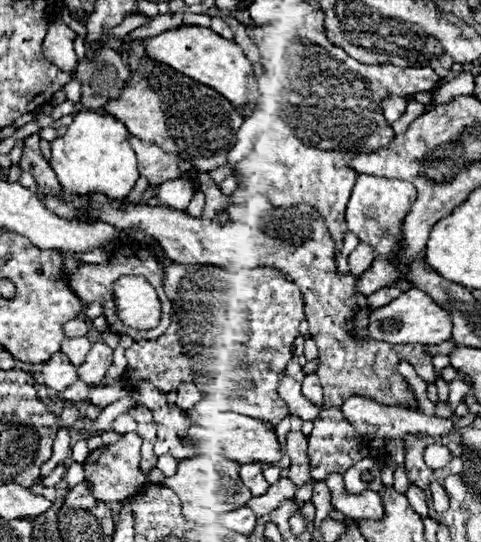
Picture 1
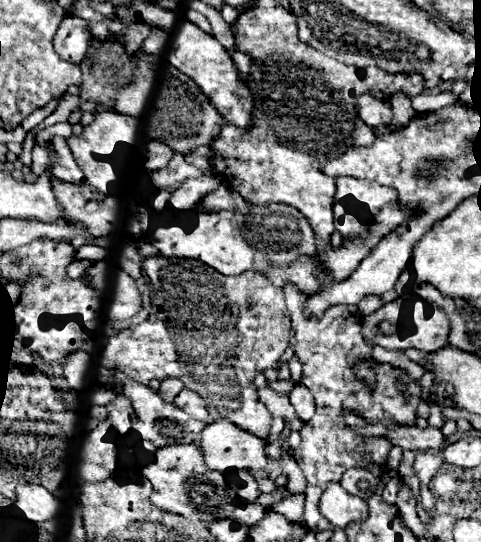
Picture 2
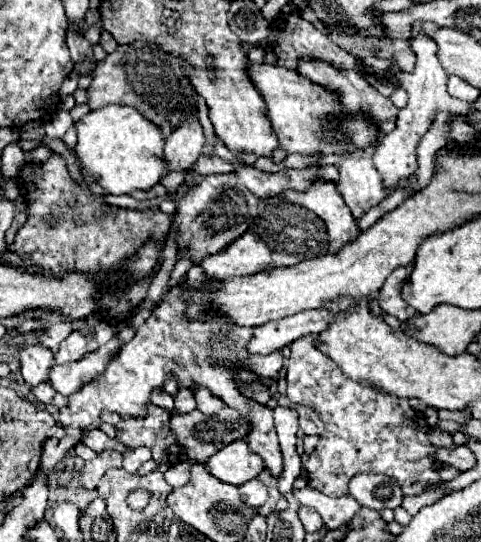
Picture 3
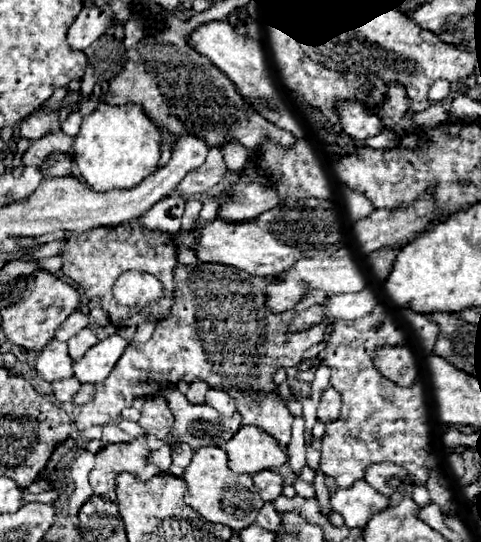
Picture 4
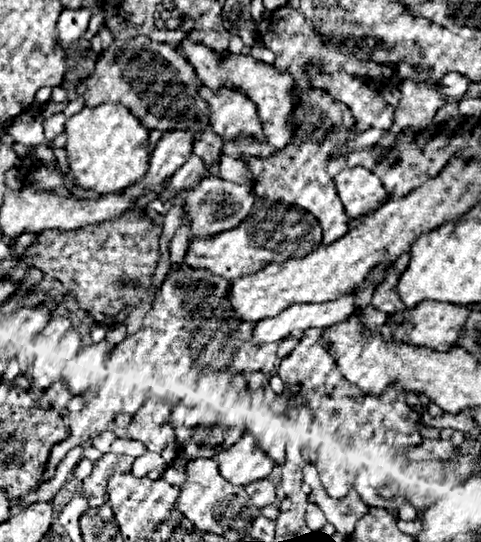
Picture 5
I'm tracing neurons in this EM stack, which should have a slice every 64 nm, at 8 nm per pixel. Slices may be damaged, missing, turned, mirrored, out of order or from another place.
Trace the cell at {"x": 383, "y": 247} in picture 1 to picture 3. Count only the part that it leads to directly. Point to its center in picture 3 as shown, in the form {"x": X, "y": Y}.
{"x": 359, "y": 183}

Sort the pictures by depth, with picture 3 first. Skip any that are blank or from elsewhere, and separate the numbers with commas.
3, 5, 4, 2, 1

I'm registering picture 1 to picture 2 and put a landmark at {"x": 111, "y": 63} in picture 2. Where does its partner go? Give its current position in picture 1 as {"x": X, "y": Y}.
{"x": 99, "y": 67}

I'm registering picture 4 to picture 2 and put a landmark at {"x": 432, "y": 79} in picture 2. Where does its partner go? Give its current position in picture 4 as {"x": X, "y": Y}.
{"x": 421, "y": 89}

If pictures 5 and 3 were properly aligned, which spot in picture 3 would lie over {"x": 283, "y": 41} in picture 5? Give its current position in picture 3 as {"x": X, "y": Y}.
{"x": 290, "y": 43}

